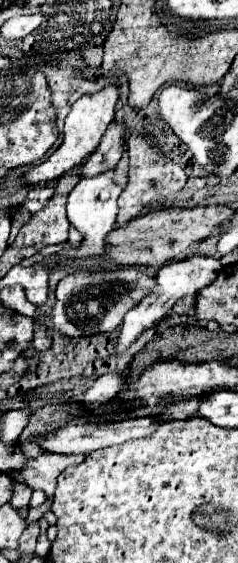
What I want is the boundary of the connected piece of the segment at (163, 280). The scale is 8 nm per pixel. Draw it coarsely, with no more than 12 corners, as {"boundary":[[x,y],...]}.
{"boundary":[[193,255],[167,263],[155,289],[121,325],[117,353],[167,315],[175,301],[197,295],[221,263]]}

